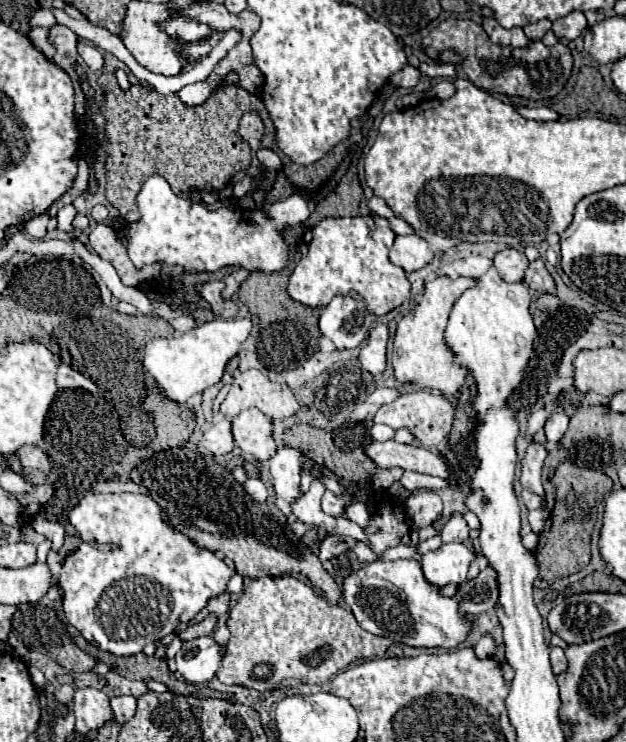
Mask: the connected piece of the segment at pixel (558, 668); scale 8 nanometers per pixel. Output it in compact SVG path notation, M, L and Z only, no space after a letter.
M552 647L550 649L550 663L552 663L552 671L554 675L560 675L568 669L568 659L564 655L564 651L560 647Z

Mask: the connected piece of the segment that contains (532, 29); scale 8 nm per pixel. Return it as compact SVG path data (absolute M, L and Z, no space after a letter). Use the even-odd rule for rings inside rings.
M540 19L540 21L536 21L536 23L526 25L526 27L524 27L524 33L526 33L532 41L540 41L542 35L544 35L550 27L552 27L552 23L550 23L548 19Z

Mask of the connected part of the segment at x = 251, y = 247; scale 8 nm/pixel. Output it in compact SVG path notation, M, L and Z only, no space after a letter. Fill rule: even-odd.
M150 175L140 193L136 195L140 219L128 223L118 231L118 239L126 241L128 257L136 269L152 263L180 265L184 271L218 271L222 267L242 267L246 271L274 273L282 271L288 261L288 245L284 243L284 231L300 225L310 217L310 209L300 195L268 203L260 209L240 211L220 207L210 211L200 199L184 199L172 191L168 181L160 175Z

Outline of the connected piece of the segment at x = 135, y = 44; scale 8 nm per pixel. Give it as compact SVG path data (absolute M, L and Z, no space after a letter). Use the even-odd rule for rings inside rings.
M130 1L126 5L126 13L122 19L122 43L126 49L132 53L132 57L146 67L152 73L162 73L162 75L178 75L180 69L186 65L172 49L170 39L166 37L164 31L158 29L158 23L166 19L166 9L170 5L154 5L154 3L142 3L142 1Z

